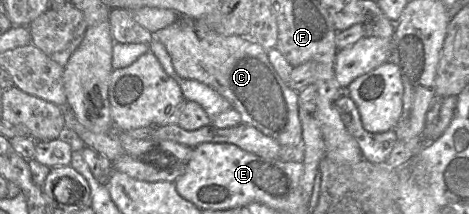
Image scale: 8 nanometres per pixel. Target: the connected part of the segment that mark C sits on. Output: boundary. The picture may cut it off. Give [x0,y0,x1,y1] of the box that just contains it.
[153,16,302,146]

